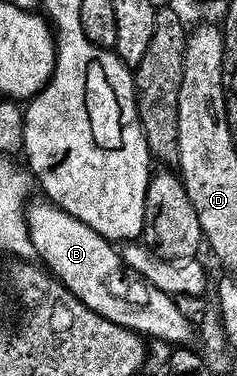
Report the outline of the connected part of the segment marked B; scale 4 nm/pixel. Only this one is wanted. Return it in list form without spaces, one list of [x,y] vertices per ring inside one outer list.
[[[39,198],[34,205],[25,209],[26,228],[30,231],[30,243],[35,253],[42,255],[45,267],[57,276],[58,281],[70,291],[88,310],[116,322],[139,334],[160,336],[171,345],[182,346],[192,331],[192,325],[180,314],[175,297],[164,290],[156,290],[136,270],[122,260],[122,253],[105,236],[92,230],[75,216],[69,216],[64,209]]]

